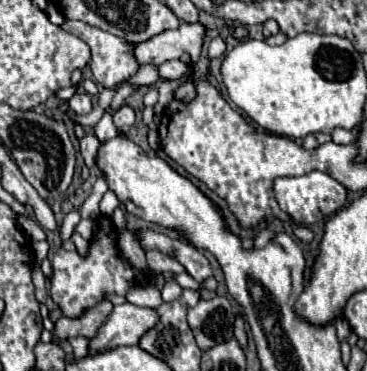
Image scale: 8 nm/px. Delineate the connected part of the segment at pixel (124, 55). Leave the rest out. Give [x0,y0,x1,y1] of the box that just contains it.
[64,21,140,89]

